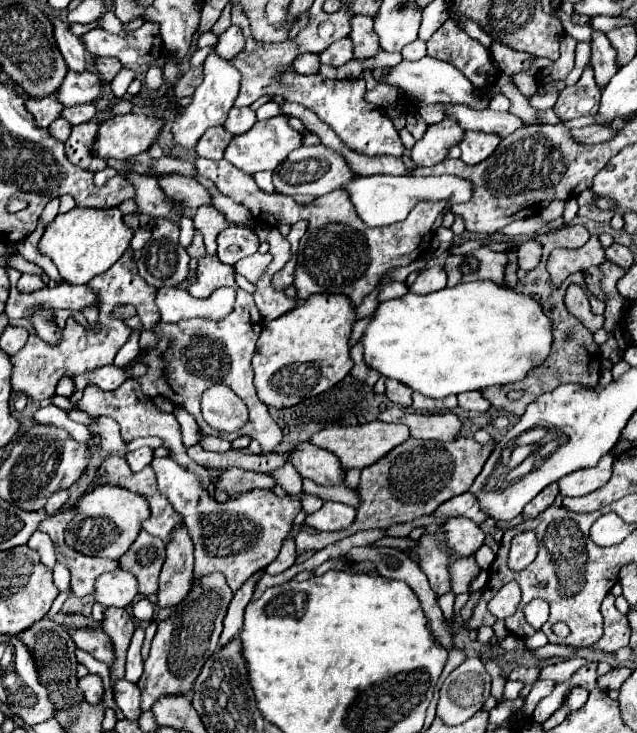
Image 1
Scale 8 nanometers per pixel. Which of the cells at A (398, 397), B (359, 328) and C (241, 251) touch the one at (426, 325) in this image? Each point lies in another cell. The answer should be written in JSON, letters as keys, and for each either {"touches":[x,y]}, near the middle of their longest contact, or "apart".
{"A":{"touches":[402,383]},"B":{"touches":[366,327]},"C":"apart"}

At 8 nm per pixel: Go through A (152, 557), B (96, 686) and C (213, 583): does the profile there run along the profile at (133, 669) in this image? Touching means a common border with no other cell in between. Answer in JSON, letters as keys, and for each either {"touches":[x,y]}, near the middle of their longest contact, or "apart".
{"A":"apart","B":"apart","C":{"touches":[142,671]}}

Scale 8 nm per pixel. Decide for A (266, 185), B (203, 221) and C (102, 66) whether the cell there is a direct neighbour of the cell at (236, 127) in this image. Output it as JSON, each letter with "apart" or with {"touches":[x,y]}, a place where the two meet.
{"A":"apart","B":"apart","C":"apart"}

